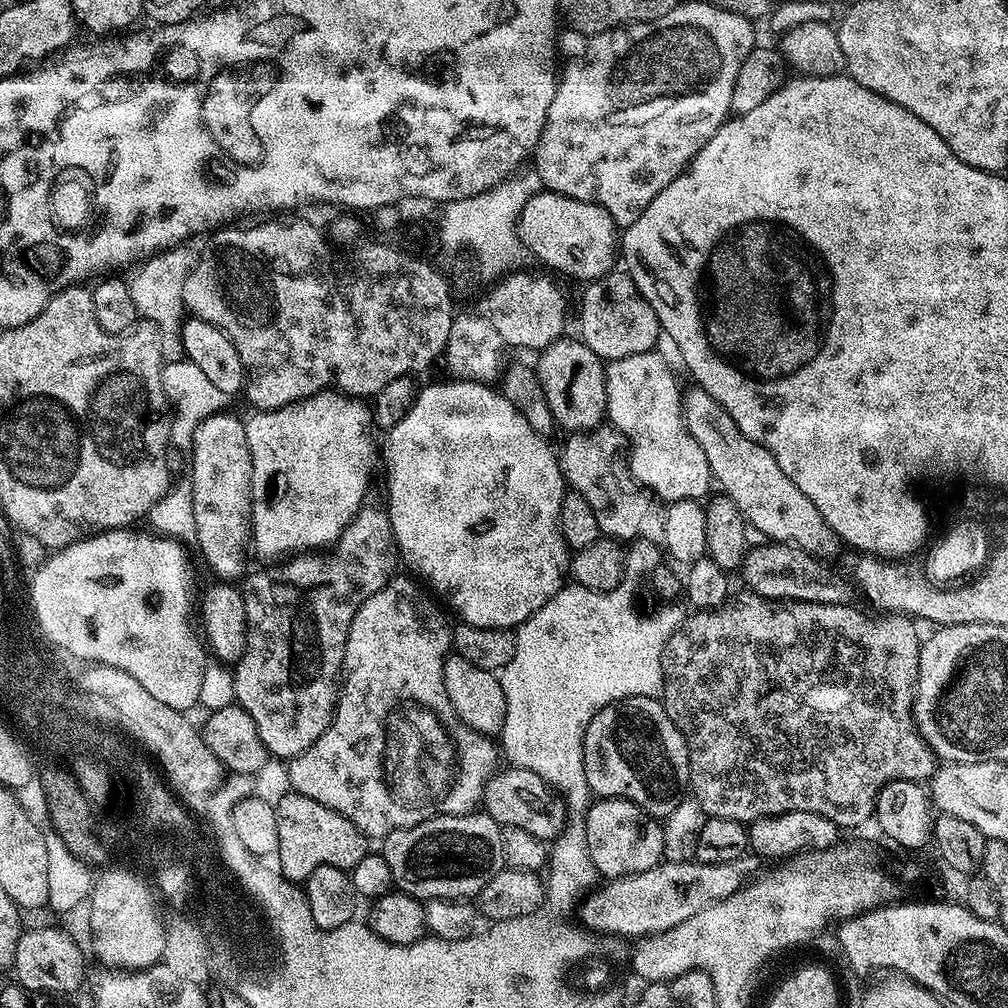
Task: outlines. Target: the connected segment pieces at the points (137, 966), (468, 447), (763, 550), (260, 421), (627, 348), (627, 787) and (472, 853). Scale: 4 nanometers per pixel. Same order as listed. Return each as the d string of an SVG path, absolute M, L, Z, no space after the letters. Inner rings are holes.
M116 868L113 872L104 872L93 883L90 899L87 901L88 928L92 931L92 952L108 970L143 970L161 963L164 952L164 928L160 925L160 916L156 913L156 904L152 901L153 889L143 884L132 872L123 872Z
M452 378L449 381L449 384L428 384L425 388L423 385L417 391L416 400L405 417L394 427L387 429L388 445L382 448L382 460L384 456L384 464L388 467L386 511L396 539L399 559L403 563L405 560L417 572L415 575L425 585L428 583L433 588L431 591L460 615L459 619L463 623L487 628L515 629L526 623L539 608L546 606L546 602L554 598L556 591L564 587L569 575L570 549L560 533L560 507L564 501L566 481L560 473L560 461L554 448L552 452L549 441L539 436L530 422L526 422L526 418L522 418L522 414L514 410L503 391L496 389L495 392L495 387L478 384L474 380Z
M764 542L762 546L753 545L745 553L741 560L740 574L743 584L749 591L758 594L760 597L770 597L772 600L796 600L796 601L818 601L824 605L853 605L858 598L857 585L851 579L844 579L815 556L806 554L804 550L791 547L788 544L775 542Z
M328 390L315 392L305 400L281 408L256 410L251 414L244 429L252 459L252 544L255 551L257 548L264 556L280 558L299 550L335 545L344 527L365 503L364 495L372 480L372 459L378 456L378 448L372 445L373 409L367 403L358 402L355 396Z
M613 270L587 285L580 300L579 339L584 341L601 360L611 362L634 354L653 351L662 340L662 329L654 306L642 298L638 286L624 270Z
M631 696L608 704L586 726L584 735L584 769L589 793L605 800L629 800L646 814L657 818L669 816L686 799L690 785L688 775L688 747L674 722L666 714L663 703L651 696Z
M477 810L461 816L431 816L426 822L394 830L382 840L393 885L425 902L479 897L486 882L504 867L501 827L487 812Z

